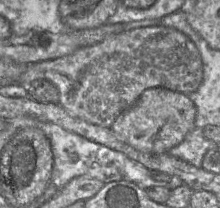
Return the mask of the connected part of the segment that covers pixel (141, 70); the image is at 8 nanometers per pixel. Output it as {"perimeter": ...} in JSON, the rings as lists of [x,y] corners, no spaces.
{"perimeter":[[[148,26],[109,35],[97,44],[79,47],[64,57],[28,64],[17,84],[28,87],[35,80],[48,80],[58,88],[59,104],[71,116],[111,128],[116,118],[133,106],[146,89],[162,87],[188,96],[198,90],[203,78],[201,54],[188,36],[174,28]]]}

